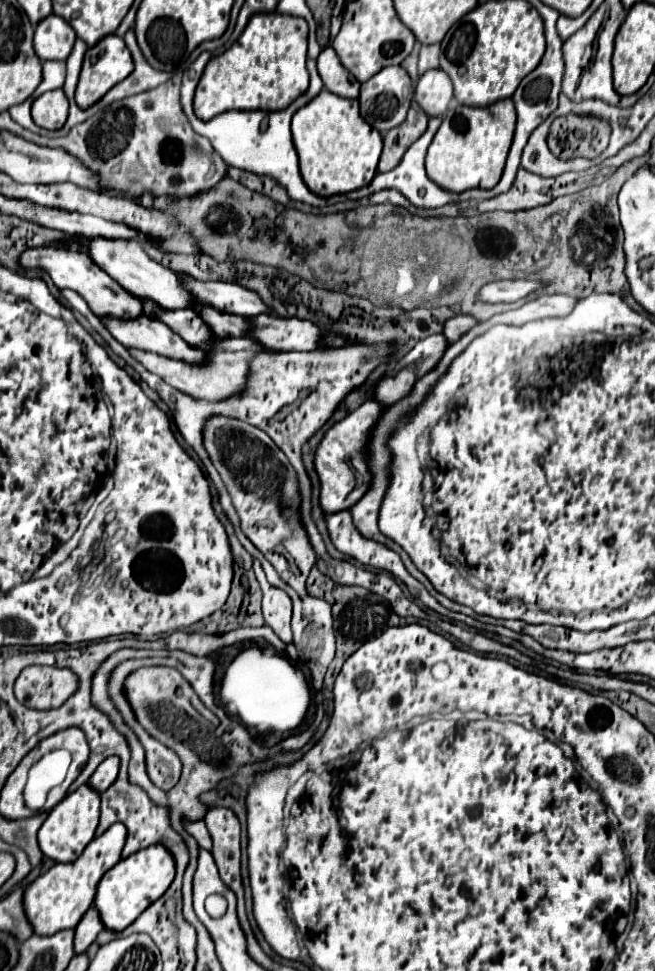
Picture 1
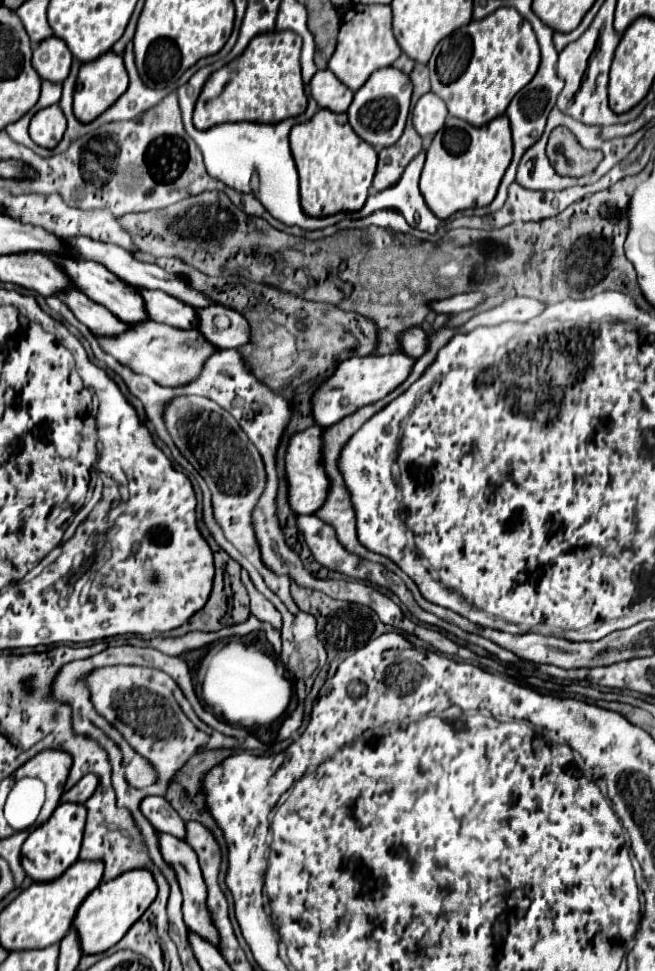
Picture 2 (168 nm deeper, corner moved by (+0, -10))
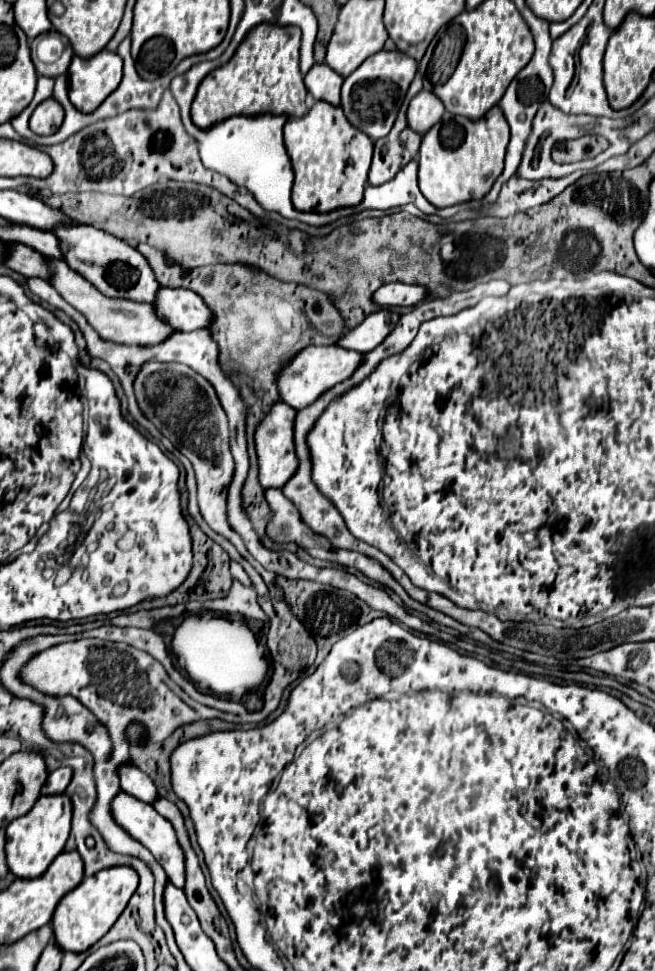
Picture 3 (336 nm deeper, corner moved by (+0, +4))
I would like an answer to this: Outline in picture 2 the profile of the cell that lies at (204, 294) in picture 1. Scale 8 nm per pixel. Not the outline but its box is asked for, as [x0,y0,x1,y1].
[61,237,213,307]

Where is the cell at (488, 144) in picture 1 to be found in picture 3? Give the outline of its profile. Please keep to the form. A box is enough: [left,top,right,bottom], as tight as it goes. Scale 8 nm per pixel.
[419,107,509,207]

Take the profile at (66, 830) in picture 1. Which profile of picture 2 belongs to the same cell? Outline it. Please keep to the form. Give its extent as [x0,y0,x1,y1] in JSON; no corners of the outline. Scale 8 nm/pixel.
[21,803,87,881]

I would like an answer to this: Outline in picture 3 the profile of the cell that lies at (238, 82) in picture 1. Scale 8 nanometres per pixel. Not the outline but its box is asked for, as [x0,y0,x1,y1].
[191,23,307,129]

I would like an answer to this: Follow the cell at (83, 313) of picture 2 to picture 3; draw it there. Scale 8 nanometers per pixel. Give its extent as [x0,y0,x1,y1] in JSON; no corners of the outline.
[5,243,53,281]

